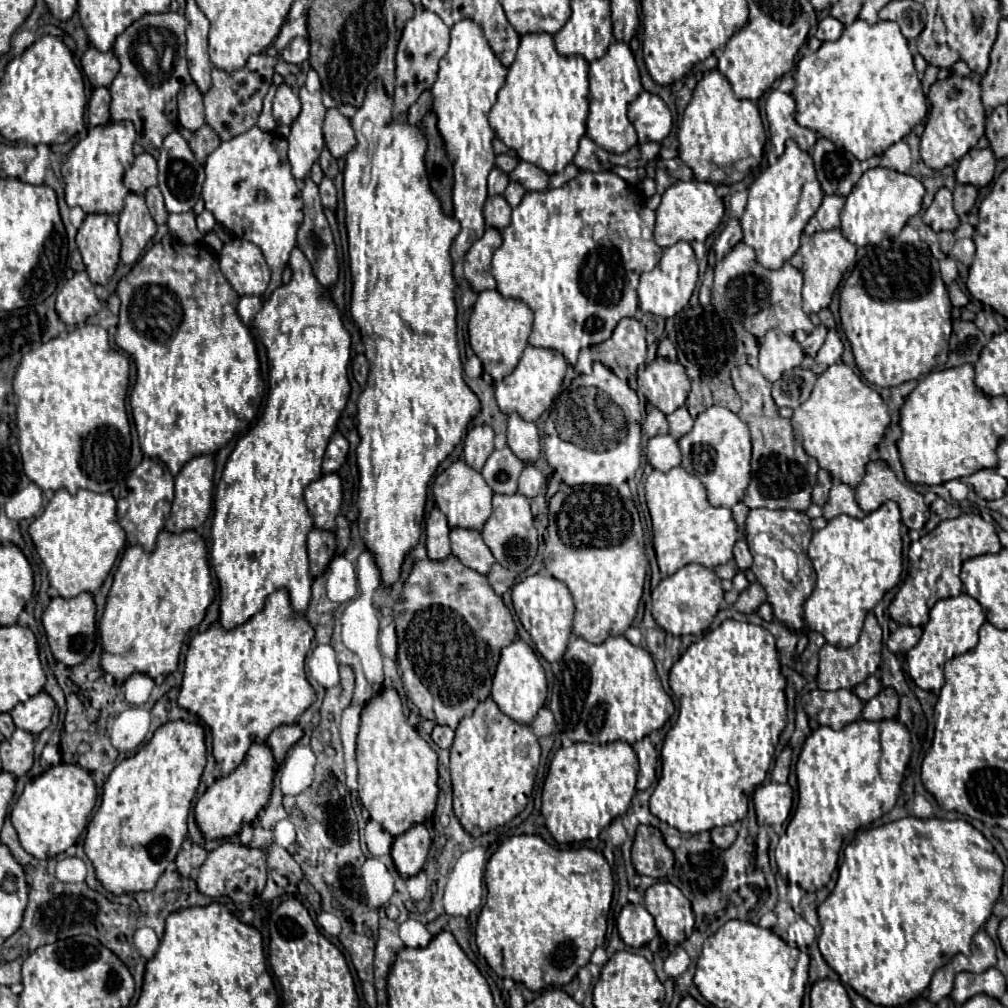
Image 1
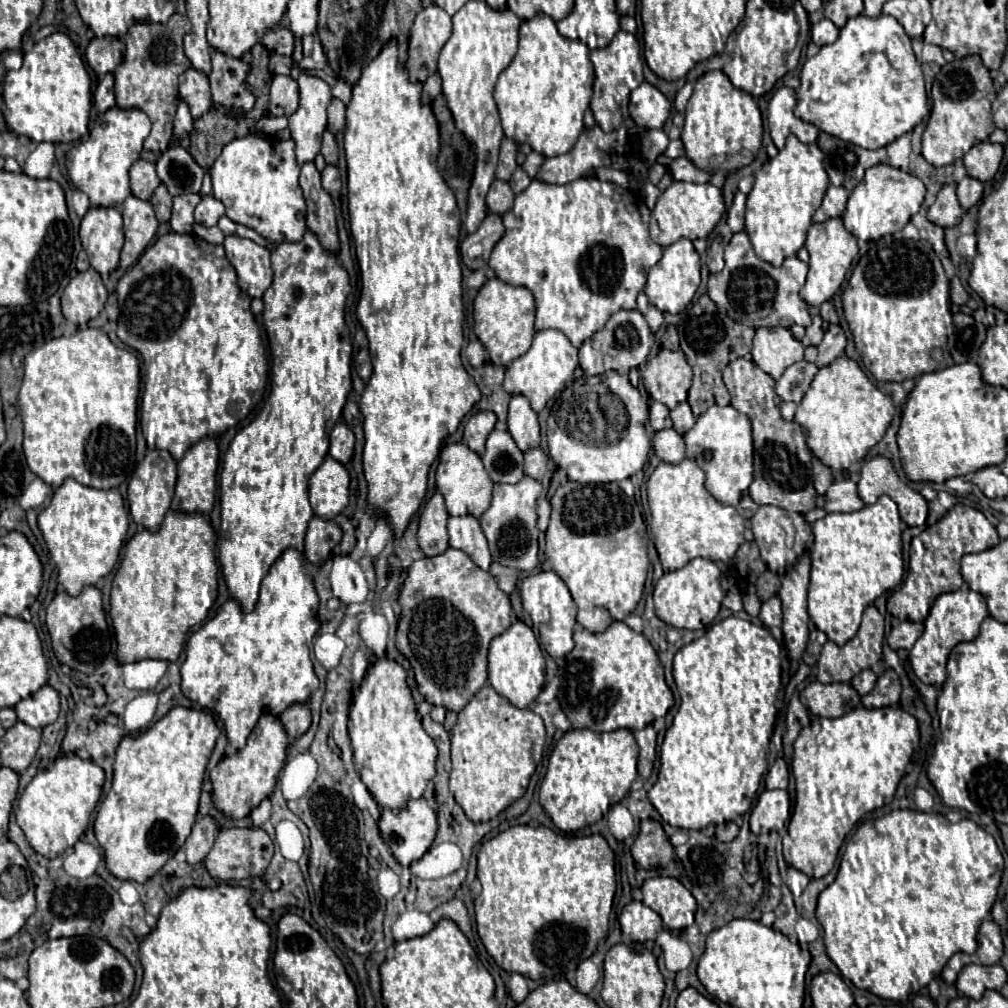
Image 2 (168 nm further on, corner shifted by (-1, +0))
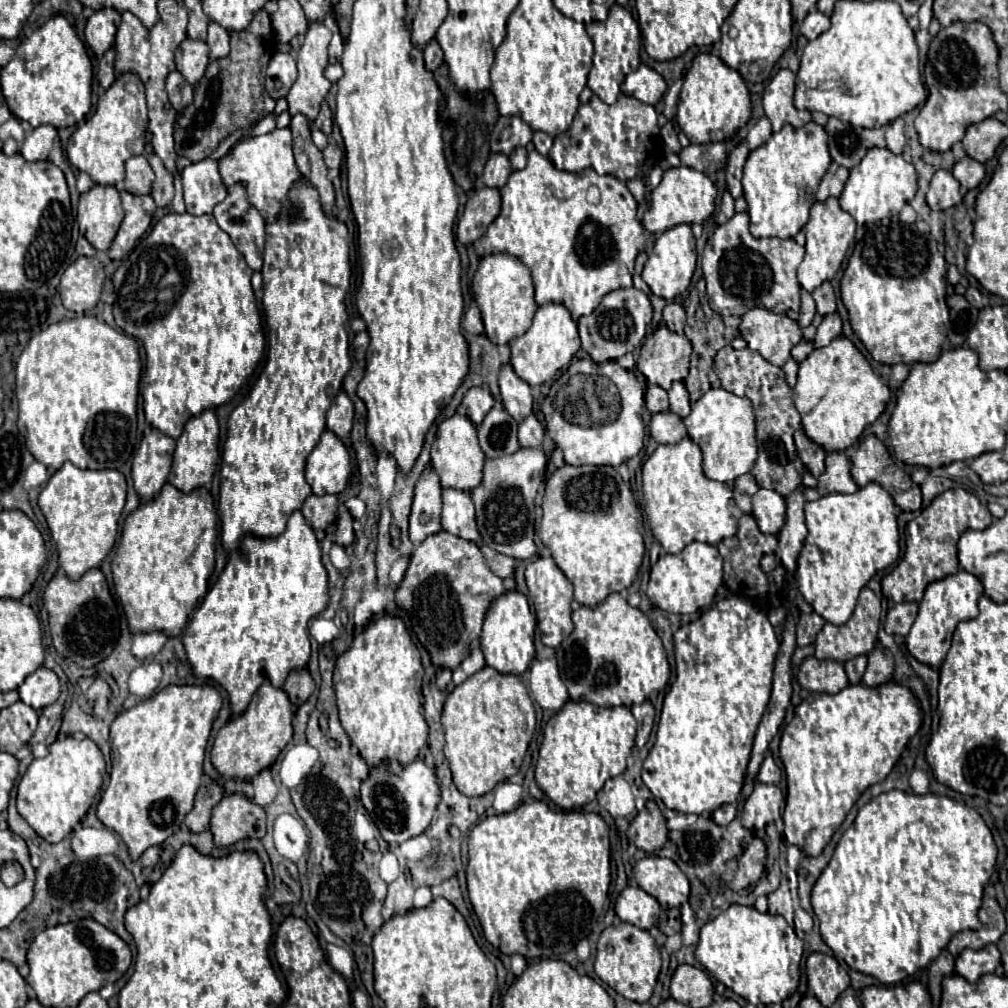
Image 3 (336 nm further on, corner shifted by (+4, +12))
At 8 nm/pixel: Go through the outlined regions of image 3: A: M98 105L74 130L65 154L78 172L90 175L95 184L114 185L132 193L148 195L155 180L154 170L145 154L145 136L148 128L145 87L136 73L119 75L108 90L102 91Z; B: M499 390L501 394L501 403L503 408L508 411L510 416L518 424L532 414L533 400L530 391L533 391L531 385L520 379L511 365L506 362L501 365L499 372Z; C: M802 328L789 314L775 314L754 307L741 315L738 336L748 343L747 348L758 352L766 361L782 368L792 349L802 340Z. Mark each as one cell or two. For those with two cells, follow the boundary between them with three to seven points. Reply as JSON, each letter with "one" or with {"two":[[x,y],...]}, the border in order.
{"A":{"two":[[144,154],[132,156],[124,164],[124,177],[121,185]]},"B":"one","C":"one"}

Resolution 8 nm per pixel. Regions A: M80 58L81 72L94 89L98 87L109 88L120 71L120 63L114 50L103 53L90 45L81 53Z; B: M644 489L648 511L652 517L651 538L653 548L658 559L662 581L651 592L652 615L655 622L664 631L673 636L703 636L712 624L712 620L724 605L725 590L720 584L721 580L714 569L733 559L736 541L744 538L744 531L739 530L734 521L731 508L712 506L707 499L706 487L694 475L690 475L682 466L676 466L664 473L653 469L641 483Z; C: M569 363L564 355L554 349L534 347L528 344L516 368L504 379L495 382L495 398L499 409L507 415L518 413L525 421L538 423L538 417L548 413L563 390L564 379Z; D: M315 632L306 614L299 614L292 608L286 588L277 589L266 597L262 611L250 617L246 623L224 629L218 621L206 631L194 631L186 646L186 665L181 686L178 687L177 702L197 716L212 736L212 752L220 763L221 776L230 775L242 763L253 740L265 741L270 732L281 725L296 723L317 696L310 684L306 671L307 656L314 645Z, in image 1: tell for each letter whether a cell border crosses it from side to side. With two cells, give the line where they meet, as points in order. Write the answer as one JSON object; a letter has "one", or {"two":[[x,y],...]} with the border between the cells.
{"A":"one","B":{"two":[[713,570],[697,562],[689,562],[663,578]]},"C":"one","D":"one"}

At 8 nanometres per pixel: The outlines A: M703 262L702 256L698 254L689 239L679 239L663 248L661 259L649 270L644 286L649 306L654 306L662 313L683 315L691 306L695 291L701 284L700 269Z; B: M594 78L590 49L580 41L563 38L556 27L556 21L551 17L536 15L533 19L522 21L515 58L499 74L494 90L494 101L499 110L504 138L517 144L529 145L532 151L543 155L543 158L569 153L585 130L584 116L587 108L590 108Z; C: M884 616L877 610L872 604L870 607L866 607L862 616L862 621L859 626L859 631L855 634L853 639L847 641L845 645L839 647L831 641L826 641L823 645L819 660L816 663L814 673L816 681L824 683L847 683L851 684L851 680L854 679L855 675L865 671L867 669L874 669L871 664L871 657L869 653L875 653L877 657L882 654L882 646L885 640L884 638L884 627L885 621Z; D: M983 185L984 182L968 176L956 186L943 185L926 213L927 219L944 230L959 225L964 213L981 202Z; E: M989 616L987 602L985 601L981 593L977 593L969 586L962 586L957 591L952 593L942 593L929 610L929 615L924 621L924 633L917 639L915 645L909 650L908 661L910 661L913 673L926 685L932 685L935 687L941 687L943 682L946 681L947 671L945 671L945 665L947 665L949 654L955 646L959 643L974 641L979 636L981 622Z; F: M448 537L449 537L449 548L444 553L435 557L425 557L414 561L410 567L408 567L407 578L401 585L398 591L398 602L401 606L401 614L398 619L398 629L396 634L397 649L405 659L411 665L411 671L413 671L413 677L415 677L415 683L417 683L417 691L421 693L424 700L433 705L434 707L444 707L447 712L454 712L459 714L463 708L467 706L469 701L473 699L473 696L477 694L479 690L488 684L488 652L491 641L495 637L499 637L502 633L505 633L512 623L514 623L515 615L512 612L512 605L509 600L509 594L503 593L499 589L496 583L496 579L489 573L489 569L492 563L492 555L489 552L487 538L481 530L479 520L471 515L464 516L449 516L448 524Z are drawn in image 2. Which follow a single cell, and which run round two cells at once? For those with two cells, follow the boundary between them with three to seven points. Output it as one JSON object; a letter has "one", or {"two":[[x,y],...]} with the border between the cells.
{"A":"one","B":"one","C":"one","D":{"two":[[956,186],[956,199],[964,212]]},"E":"one","F":{"two":[[449,547],[462,550],[478,566],[487,571]]}}

